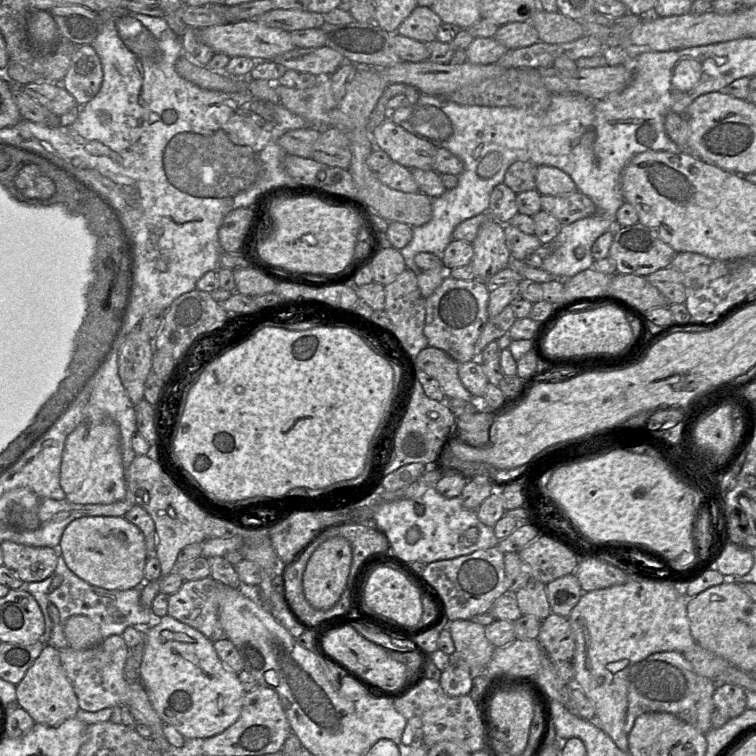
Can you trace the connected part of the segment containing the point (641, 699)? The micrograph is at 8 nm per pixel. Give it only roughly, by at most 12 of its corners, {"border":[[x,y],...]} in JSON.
{"border":[[658,652],[628,676],[628,735],[666,712],[706,735],[716,684],[680,652]]}

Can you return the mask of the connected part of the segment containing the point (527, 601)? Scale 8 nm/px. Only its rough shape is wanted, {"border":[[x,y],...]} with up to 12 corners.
{"border":[[532,577],[514,596],[523,615],[552,613],[546,585]]}

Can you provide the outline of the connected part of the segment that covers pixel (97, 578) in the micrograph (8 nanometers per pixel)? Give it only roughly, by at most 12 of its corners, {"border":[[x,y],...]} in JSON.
{"border":[[125,517],[65,528],[69,569],[122,591],[145,582],[145,537]]}

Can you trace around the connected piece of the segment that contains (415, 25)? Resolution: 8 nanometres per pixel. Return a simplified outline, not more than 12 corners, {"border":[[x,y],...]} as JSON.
{"border":[[417,6],[397,34],[430,43],[442,21],[430,7]]}

